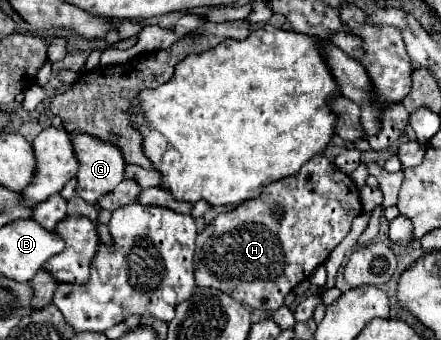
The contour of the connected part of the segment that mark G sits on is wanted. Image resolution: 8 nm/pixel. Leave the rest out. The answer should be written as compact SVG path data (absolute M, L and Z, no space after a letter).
M74 135L74 151L78 153L78 195L96 205L106 193L114 191L116 185L124 179L126 161L116 145L108 141L98 141L90 135Z

